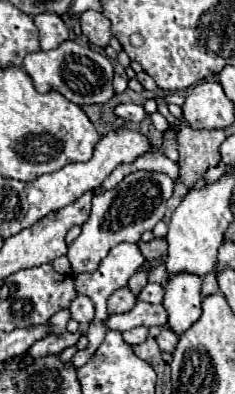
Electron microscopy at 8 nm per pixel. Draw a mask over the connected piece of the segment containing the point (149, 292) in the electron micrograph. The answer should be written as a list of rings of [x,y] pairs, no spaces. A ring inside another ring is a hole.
[[[148,283],[142,293],[138,295],[140,301],[148,301],[148,303],[162,303],[164,299],[164,287],[156,285],[156,283]]]

